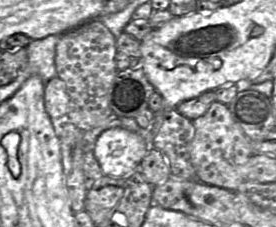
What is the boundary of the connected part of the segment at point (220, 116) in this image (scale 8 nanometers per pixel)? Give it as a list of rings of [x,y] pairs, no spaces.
[[[215,100],[207,112],[192,120],[192,123],[195,133],[190,145],[190,155],[196,171],[196,180],[237,191],[247,180],[247,163],[253,155],[253,150],[251,140],[233,119],[228,105]]]

